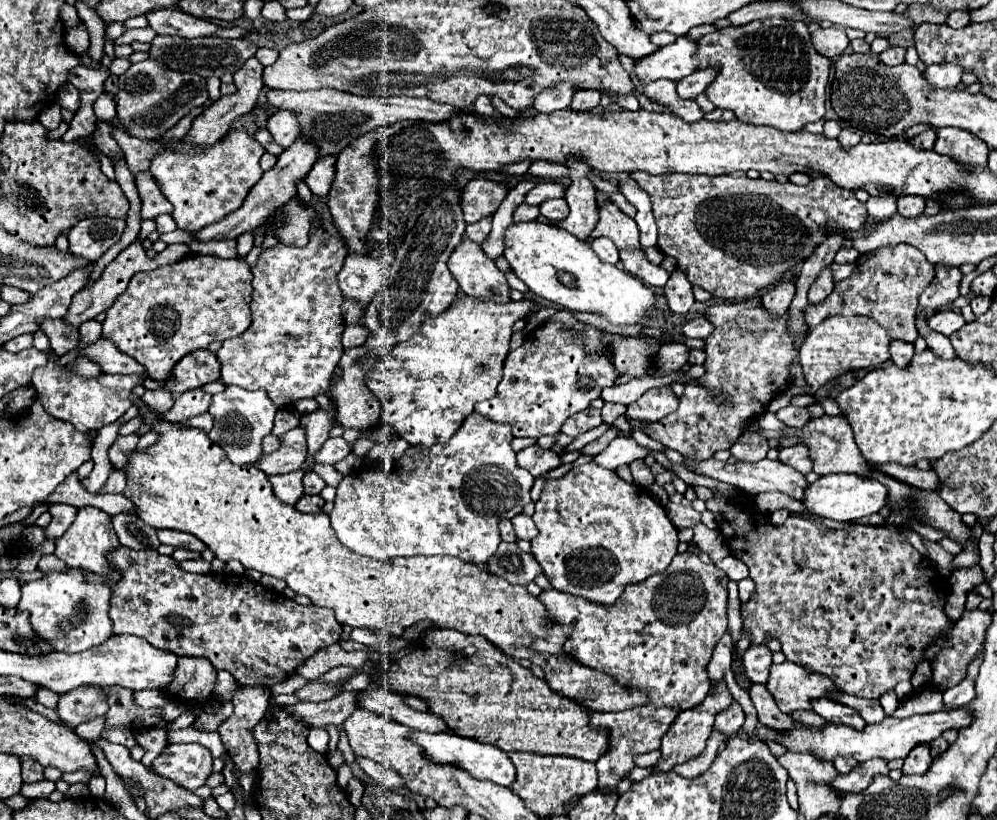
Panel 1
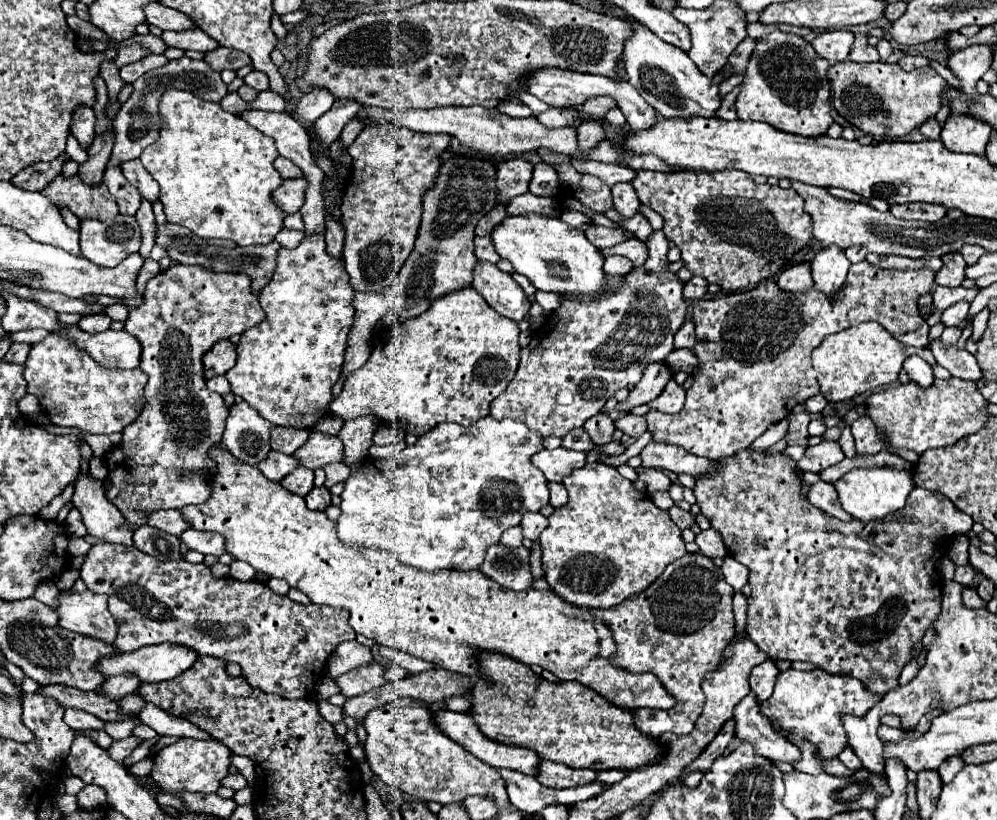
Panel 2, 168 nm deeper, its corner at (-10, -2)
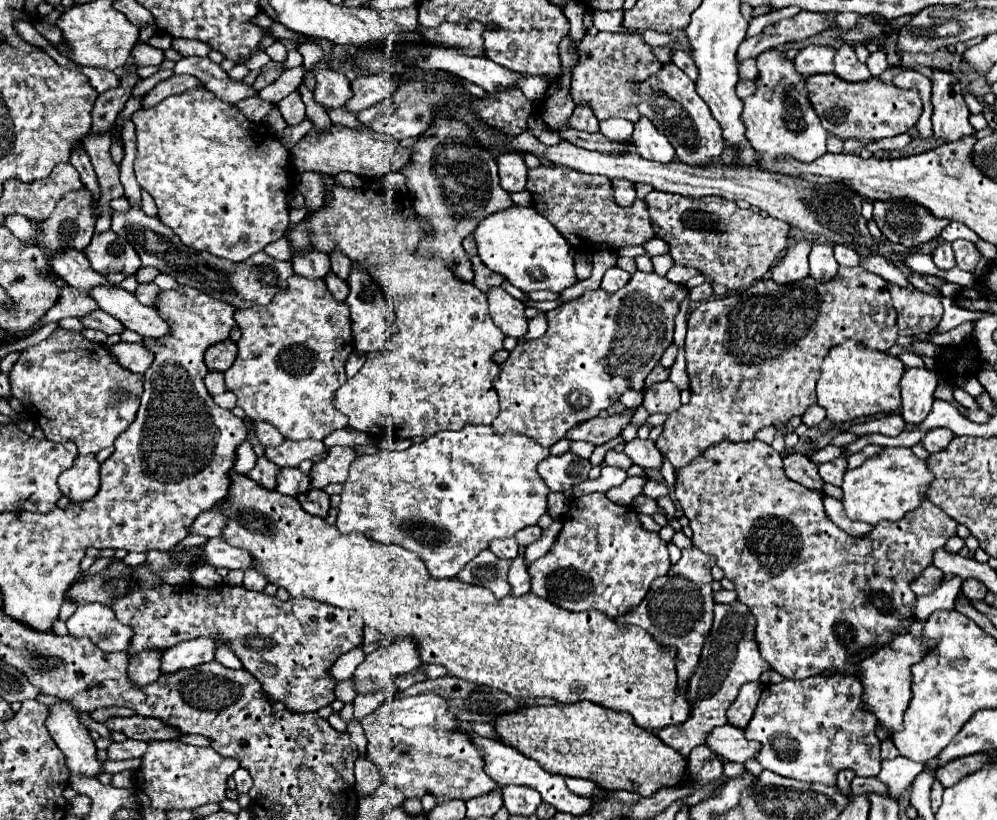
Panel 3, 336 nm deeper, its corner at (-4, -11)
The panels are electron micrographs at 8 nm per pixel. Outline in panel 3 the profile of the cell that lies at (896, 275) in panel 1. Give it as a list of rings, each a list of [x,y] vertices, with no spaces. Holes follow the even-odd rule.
[[[840,268],[836,278],[822,284],[814,278],[798,280],[796,284],[774,284],[760,280],[742,294],[702,302],[688,316],[686,362],[690,376],[690,402],[672,412],[662,428],[656,448],[672,462],[674,468],[688,466],[700,452],[720,444],[722,440],[748,442],[766,426],[786,424],[792,416],[802,416],[816,404],[816,376],[826,352],[848,338],[862,342],[872,350],[886,352],[898,340],[896,310],[888,294],[888,282],[858,268]]]

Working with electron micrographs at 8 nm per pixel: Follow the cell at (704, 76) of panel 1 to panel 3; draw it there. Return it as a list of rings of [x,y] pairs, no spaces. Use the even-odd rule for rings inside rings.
[[[798,12],[796,16],[782,20],[774,26],[768,26],[762,34],[754,38],[746,38],[738,48],[738,62],[744,62],[748,58],[756,58],[760,52],[768,48],[776,48],[786,42],[800,42],[808,36],[814,36],[822,30],[826,30],[830,24],[826,16],[812,14],[812,12]]]

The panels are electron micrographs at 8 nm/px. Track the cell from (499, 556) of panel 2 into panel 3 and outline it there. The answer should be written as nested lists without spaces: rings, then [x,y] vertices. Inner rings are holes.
[[[484,550],[466,564],[466,568],[458,574],[458,580],[484,586],[492,590],[496,598],[506,598],[508,594],[512,594],[512,586],[508,582],[510,566],[512,560],[500,560],[490,550]]]

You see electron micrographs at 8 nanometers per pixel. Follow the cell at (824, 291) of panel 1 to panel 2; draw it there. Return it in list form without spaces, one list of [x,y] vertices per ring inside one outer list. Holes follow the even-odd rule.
[[[828,245],[816,253],[812,259],[812,277],[814,287],[826,291],[828,295],[838,291],[846,281],[850,261],[844,257],[844,251],[838,245]]]

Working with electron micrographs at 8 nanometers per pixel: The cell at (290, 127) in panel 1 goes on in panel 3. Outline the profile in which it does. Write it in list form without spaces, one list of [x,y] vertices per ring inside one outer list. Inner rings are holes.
[[[318,70],[316,72],[314,100],[326,112],[344,106],[344,102],[350,96],[352,96],[350,82],[348,82],[348,78],[342,72],[332,72],[332,70]]]

